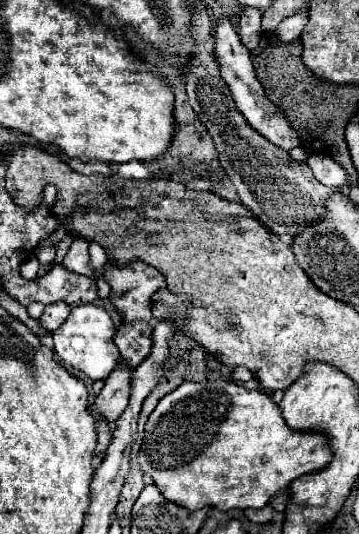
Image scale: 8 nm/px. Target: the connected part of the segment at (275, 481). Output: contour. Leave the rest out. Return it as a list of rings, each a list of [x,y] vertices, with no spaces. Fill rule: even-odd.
[[[185,381],[171,391],[171,395],[165,395],[149,415],[137,459],[147,481],[155,483],[165,499],[183,505],[189,511],[205,505],[227,511],[265,507],[277,491],[289,487],[297,477],[325,469],[333,459],[333,451],[327,435],[319,431],[293,431],[281,417],[277,403],[265,391],[223,381]]]

